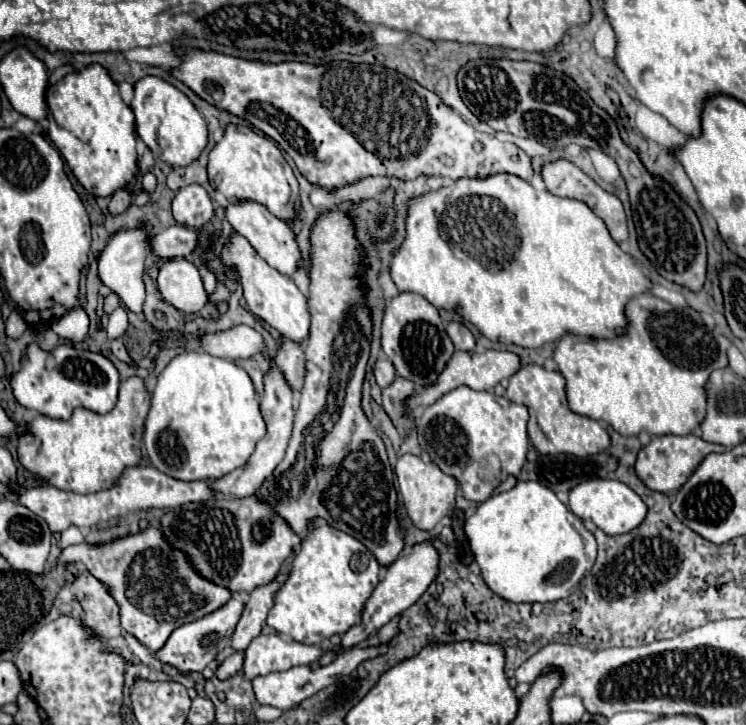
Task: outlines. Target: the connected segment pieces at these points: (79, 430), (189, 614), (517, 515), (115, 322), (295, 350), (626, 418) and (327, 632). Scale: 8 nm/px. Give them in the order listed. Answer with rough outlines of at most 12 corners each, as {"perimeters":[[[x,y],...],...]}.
{"perimeters":[[[138,376],[108,414],[36,416],[18,462],[62,490],[108,488],[138,444],[150,396]],[[158,528],[66,546],[158,652],[232,598],[196,576]],[[518,482],[464,532],[510,602],[568,598],[596,540],[550,488]],[[118,306],[108,320],[108,338],[120,338],[128,328],[128,316]],[[282,338],[274,362],[300,392],[304,378],[304,350]],[[648,292],[610,340],[564,334],[570,410],[684,436],[730,340]],[[312,518],[266,622],[346,632],[378,584],[362,542]]]}

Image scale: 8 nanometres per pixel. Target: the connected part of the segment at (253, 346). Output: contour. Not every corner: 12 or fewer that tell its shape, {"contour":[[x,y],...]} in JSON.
{"contour":[[250,326],[206,334],[206,352],[232,356],[264,356],[262,334]]}

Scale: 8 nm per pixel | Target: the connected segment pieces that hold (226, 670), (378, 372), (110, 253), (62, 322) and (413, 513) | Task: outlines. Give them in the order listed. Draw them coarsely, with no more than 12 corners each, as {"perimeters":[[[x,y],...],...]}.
{"perimeters":[[[234,652],[220,664],[216,676],[230,678],[244,666],[244,654]],[[380,356],[374,364],[374,376],[380,388],[394,380],[394,366]],[[146,226],[120,230],[98,276],[136,314],[144,304]],[[72,308],[50,328],[62,338],[82,342],[88,334],[88,314]],[[404,454],[396,476],[420,530],[456,502],[458,480],[434,462]]]}

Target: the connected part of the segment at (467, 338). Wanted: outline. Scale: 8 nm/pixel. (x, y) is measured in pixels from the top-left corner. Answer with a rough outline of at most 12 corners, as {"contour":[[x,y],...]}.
{"contour":[[450,322],[446,332],[458,350],[472,352],[476,340],[464,324]]}

